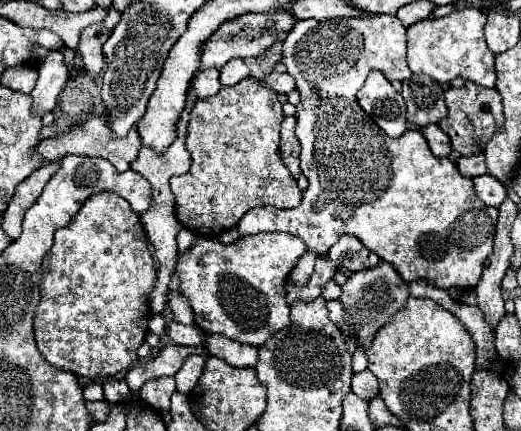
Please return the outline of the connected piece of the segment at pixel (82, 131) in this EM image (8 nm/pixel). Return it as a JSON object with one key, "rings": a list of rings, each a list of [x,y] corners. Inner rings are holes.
{"rings":[[[97,115],[89,121],[85,121],[83,125],[75,125],[75,127],[69,127],[67,131],[63,133],[57,133],[55,137],[51,139],[43,139],[39,145],[37,145],[37,151],[47,159],[47,161],[59,161],[63,159],[65,155],[89,155],[89,157],[103,157],[107,161],[111,161],[115,165],[117,171],[127,171],[131,161],[137,157],[139,149],[141,149],[141,139],[139,139],[139,133],[137,133],[137,127],[133,127],[129,131],[127,137],[119,139],[115,137],[115,133],[111,131],[109,127],[109,119],[105,115]]]}

